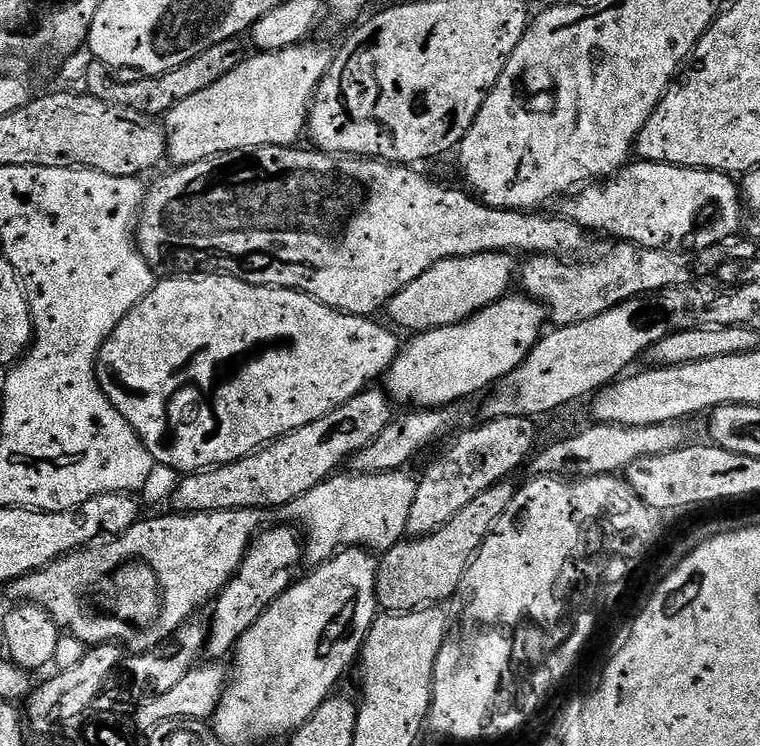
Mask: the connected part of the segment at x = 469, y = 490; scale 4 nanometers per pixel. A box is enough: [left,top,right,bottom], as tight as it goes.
[407,416,537,538]

